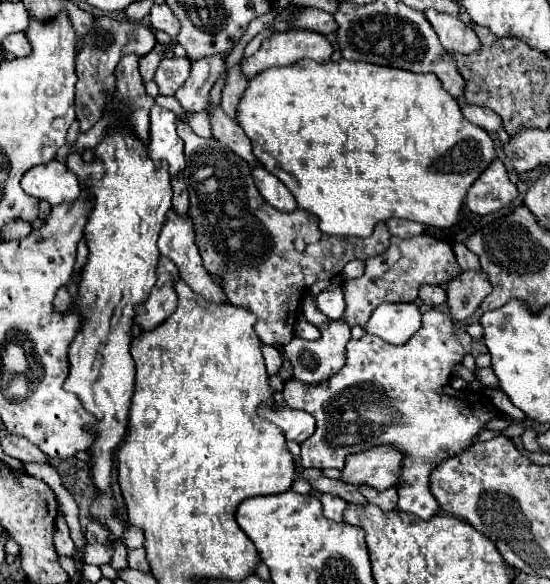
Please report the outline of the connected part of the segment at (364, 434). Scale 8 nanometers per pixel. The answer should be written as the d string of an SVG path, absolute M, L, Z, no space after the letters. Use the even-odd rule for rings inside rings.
M430 308L422 316L420 330L402 346L392 346L376 336L364 334L360 340L350 340L348 360L340 374L332 376L328 382L320 386L304 386L294 378L284 382L282 396L290 408L304 410L314 416L316 432L308 442L302 442L300 450L300 466L302 468L338 468L342 470L344 458L354 452L364 452L374 446L394 446L404 454L400 477L397 482L398 508L404 512L412 512L422 520L430 520L440 512L440 506L430 490L430 474L432 470L446 462L448 458L464 454L476 440L480 432L484 432L486 424L498 416L498 408L492 404L483 392L474 390L456 391L450 386L452 370L462 362L466 354L470 354L472 338L466 330L456 326L446 312Z

